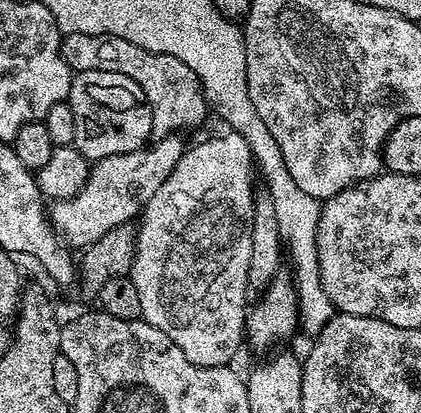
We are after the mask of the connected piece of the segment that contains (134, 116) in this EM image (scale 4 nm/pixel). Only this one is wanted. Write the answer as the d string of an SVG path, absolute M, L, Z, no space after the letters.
M81 71L72 78L66 102L73 109L77 133L73 144L88 161L138 151L152 138L151 107L137 81L121 73Z

